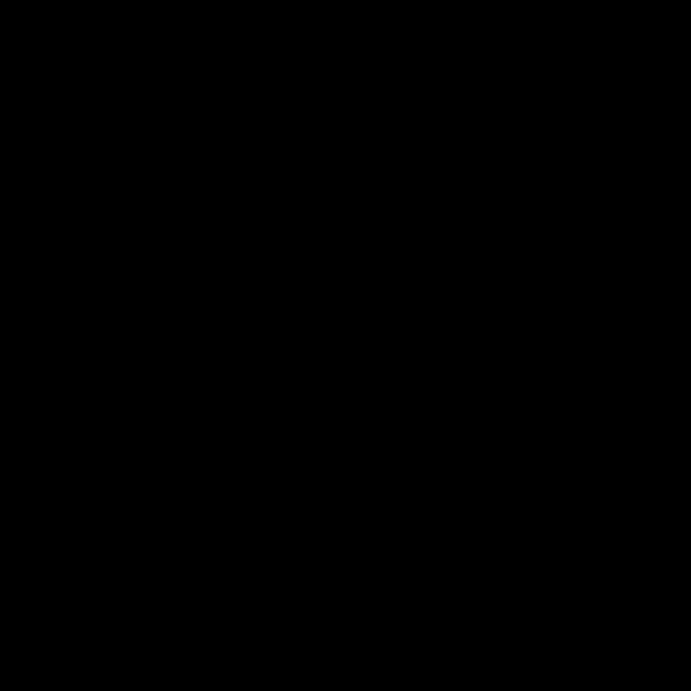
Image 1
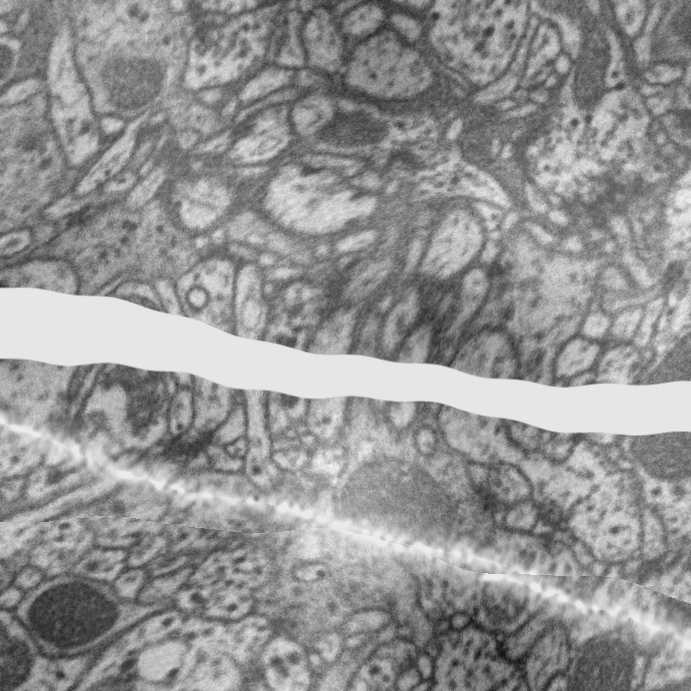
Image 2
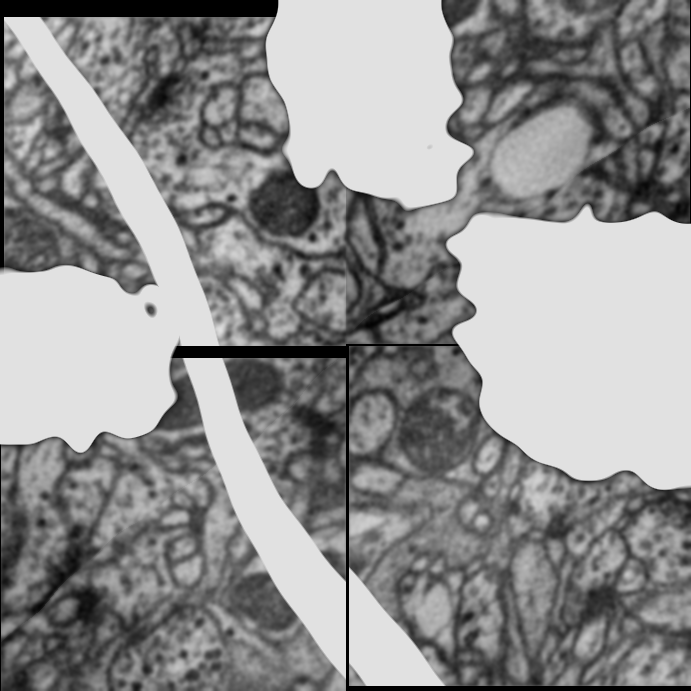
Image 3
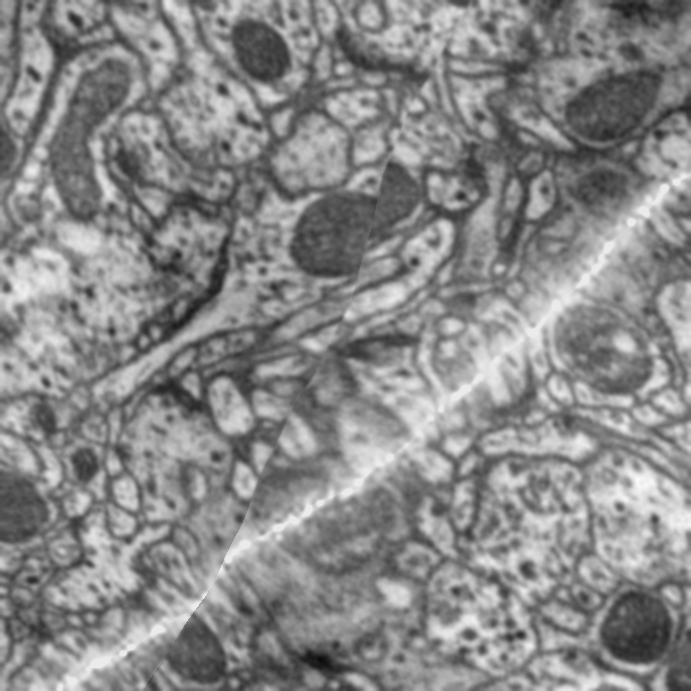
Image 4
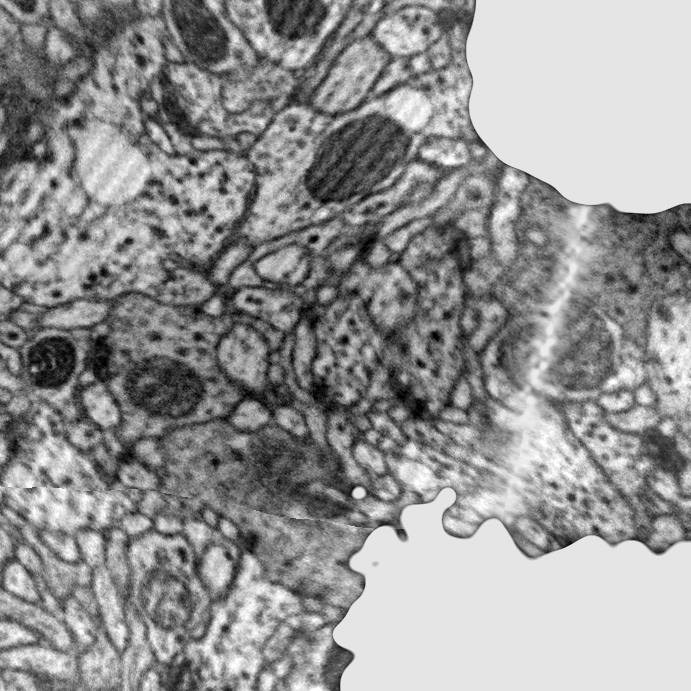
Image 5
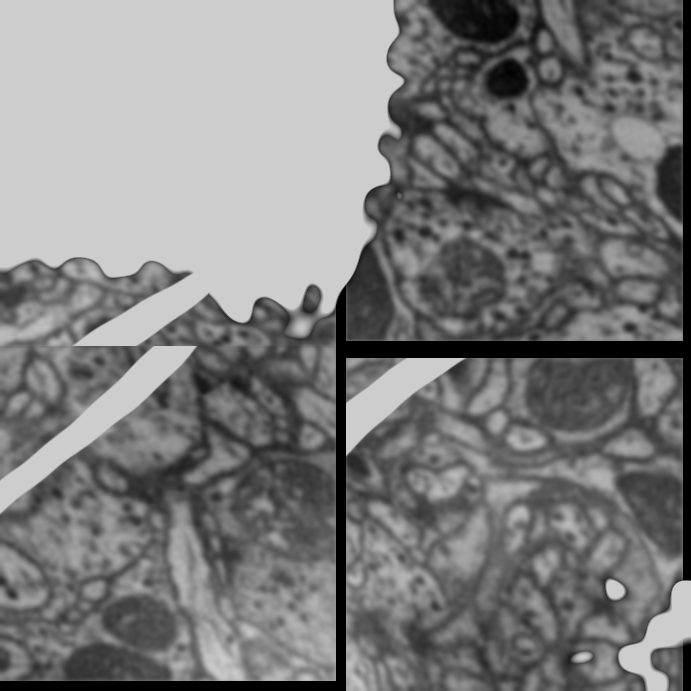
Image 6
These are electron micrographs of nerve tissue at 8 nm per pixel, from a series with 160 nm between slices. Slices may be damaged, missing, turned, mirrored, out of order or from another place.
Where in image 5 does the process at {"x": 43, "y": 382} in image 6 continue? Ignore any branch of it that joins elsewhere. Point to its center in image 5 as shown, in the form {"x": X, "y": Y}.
{"x": 410, "y": 31}

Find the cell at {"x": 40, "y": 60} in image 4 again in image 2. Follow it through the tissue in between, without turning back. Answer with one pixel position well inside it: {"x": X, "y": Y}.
{"x": 629, "y": 7}

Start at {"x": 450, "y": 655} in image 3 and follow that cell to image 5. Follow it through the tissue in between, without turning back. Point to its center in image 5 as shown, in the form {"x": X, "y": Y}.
{"x": 216, "y": 558}

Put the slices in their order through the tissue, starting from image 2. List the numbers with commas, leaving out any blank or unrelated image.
2, 4, 5, 3, 6

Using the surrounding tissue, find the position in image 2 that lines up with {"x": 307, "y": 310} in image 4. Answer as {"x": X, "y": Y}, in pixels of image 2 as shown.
{"x": 377, "y": 187}

